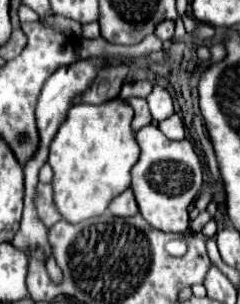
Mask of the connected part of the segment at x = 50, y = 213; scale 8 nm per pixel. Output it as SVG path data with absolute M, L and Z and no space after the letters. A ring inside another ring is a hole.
M40 183L38 191L36 191L36 211L38 217L44 221L46 227L52 227L54 223L58 223L62 217L58 215L58 209L54 207L54 199L52 199L52 185L50 183Z

